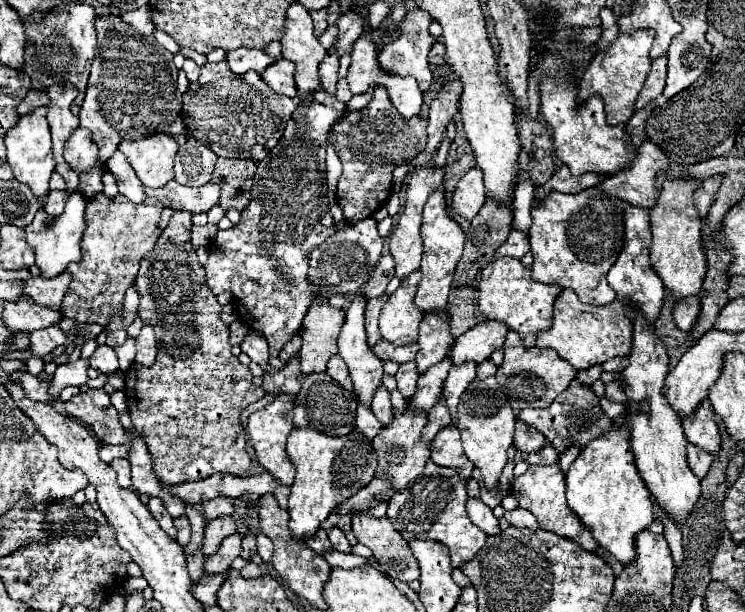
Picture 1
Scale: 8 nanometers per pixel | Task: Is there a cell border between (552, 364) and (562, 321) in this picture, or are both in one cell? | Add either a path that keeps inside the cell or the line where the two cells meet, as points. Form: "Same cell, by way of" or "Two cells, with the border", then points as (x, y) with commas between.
Two cells, with the border (536, 346), (554, 349), (561, 359), (568, 361), (578, 370)

